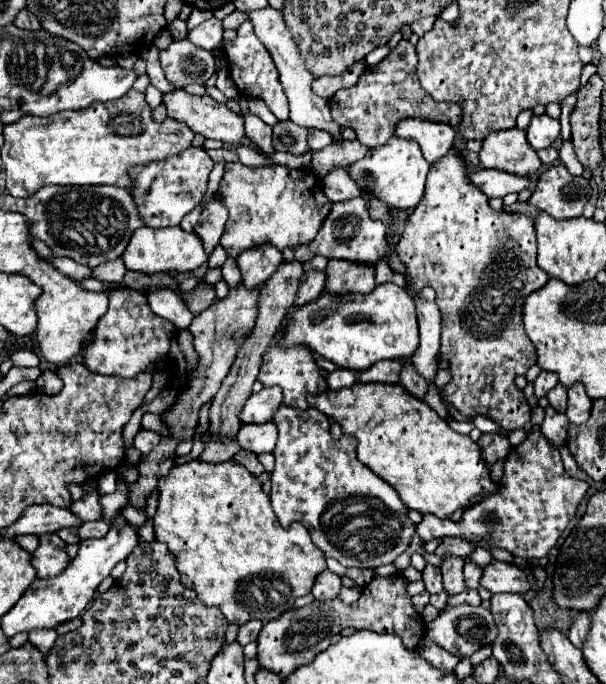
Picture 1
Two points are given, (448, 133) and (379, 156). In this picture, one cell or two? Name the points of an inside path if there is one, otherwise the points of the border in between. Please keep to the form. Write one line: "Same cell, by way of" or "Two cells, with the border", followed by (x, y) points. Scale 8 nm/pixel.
Two cells, with the border (395, 134), (398, 137), (403, 137), (406, 139), (415, 139), (420, 144), (426, 161), (428, 161), (429, 164), (431, 164)

